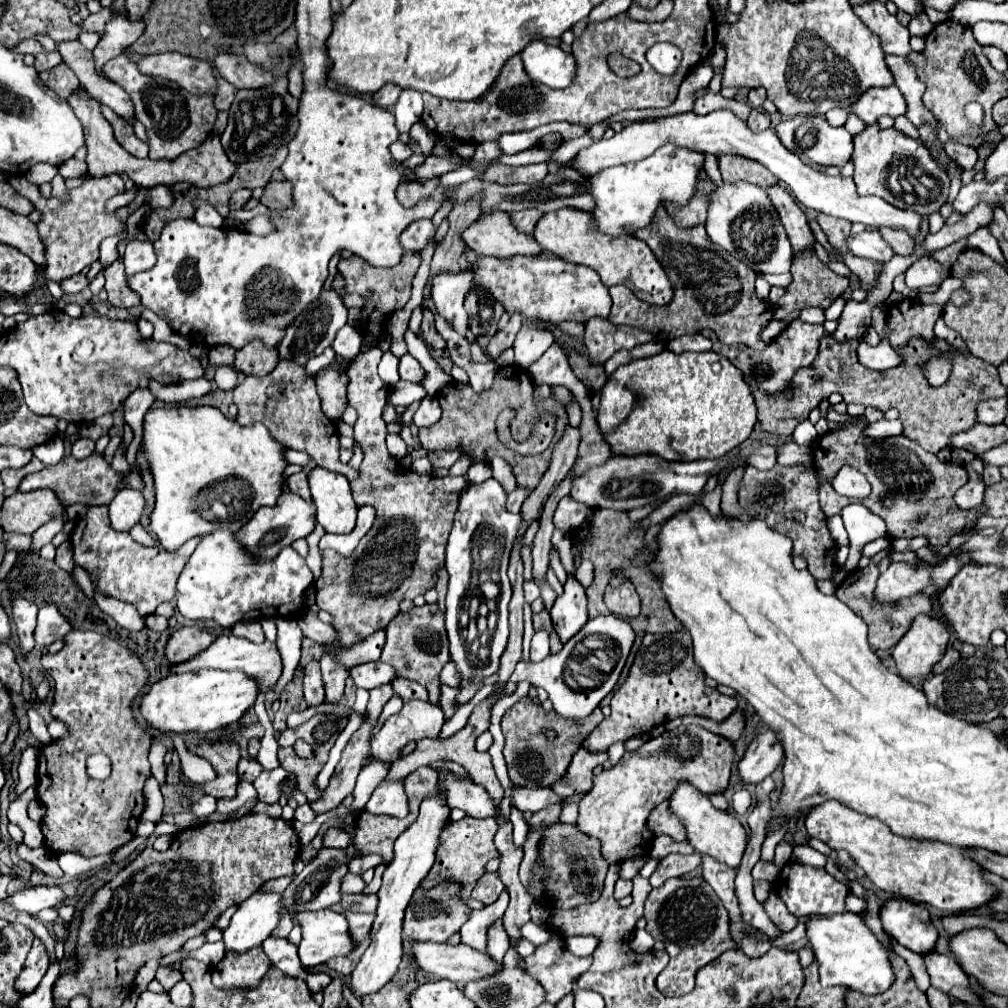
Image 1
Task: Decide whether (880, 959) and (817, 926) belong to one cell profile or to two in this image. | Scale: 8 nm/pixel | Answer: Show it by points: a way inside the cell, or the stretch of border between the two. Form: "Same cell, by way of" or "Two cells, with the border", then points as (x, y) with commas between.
Same cell, by way of (830, 947)

